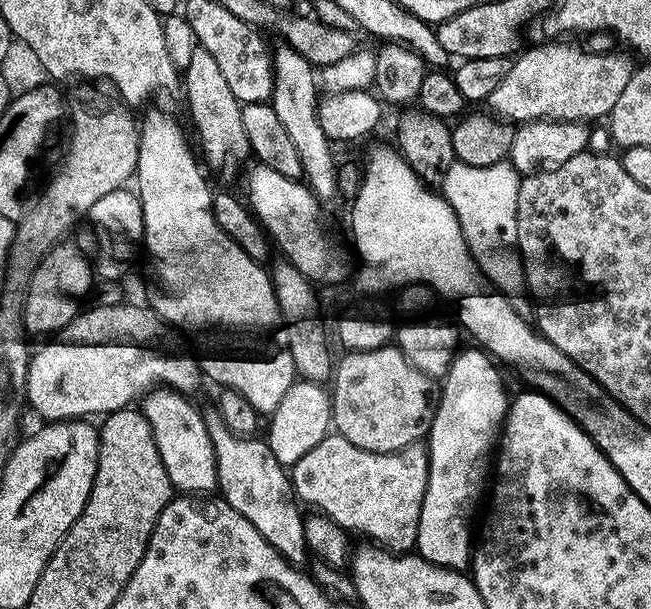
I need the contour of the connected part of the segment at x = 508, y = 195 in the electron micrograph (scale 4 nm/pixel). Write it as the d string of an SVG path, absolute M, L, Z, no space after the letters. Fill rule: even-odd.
M508 162L492 165L489 168L453 163L453 168L444 176L442 195L454 210L467 246L479 267L488 264L496 276L490 282L497 291L504 284L516 284L516 268L521 261L512 264L512 260L504 260L504 256L513 256L517 252L518 242L518 198L522 176L519 176ZM504 280L504 284L499 284Z

